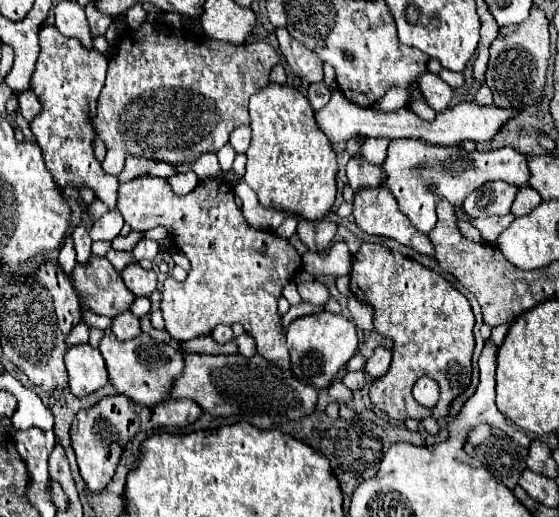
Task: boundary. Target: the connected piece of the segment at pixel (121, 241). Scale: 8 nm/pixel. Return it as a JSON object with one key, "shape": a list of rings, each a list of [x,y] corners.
{"shape":[[[131,232],[129,236],[117,236],[117,238],[113,240],[113,248],[133,252],[135,244],[137,244],[139,240],[143,240],[143,238],[145,238],[145,234],[143,234],[143,232]]]}

